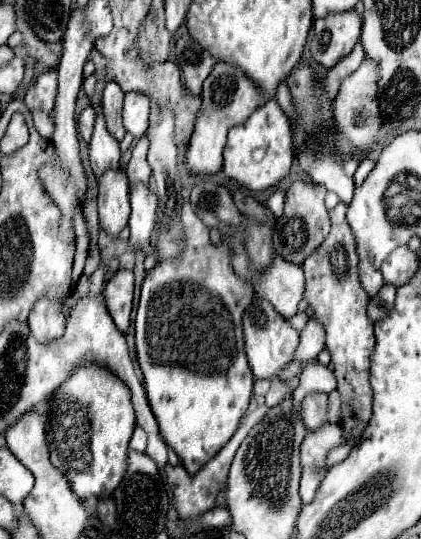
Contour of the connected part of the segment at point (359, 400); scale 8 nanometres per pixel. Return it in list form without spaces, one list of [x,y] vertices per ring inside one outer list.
[[[339,202],[329,210],[331,232],[323,244],[303,262],[307,290],[305,298],[313,308],[313,316],[325,324],[327,330],[327,350],[331,352],[331,362],[335,364],[337,392],[341,394],[341,430],[347,442],[353,442],[355,430],[365,430],[371,418],[371,398],[373,390],[369,386],[369,362],[375,348],[373,322],[367,316],[369,296],[359,282],[359,256],[355,250],[353,232],[345,220],[347,204]]]

